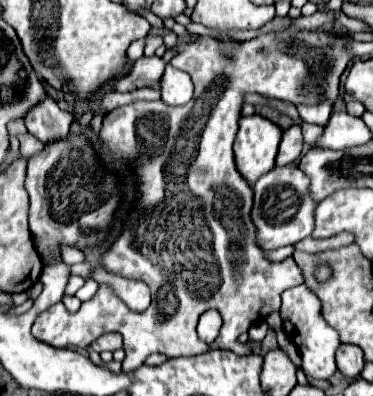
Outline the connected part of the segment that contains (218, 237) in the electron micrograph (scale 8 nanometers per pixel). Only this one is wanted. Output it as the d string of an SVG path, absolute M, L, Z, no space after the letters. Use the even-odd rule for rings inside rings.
M289 28L289 30L283 30L283 32L269 32L269 34L263 34L259 38L253 38L249 42L235 42L235 44L221 44L217 42L215 38L207 38L207 36L201 36L197 42L189 42L187 38L179 38L179 44L177 44L177 50L179 54L171 60L171 64L183 72L187 72L191 78L193 78L193 84L195 84L195 96L183 104L183 106L167 106L163 104L161 100L155 100L155 102L133 102L129 106L119 106L115 110L111 110L105 118L103 118L103 126L101 126L101 132L99 132L99 148L101 148L101 156L105 162L119 162L121 158L131 162L133 164L133 172L137 174L139 178L139 198L137 202L133 204L133 210L129 212L129 218L125 222L125 230L123 234L115 240L115 244L101 256L101 262L103 262L103 268L113 272L113 274L119 274L119 276L125 276L125 278L135 278L135 280L143 280L149 288L151 288L151 296L153 296L153 302L151 306L145 310L145 312L131 312L113 292L109 286L101 284L99 286L99 292L89 300L89 302L83 302L79 312L71 314L65 310L65 306L49 306L45 312L37 314L35 322L33 322L33 336L51 344L51 346L57 346L57 348L67 348L69 344L75 344L75 346L81 346L81 348L87 348L87 344L91 344L93 340L97 340L101 334L105 332L119 332L119 334L125 334L125 342L127 342L127 358L125 358L125 372L135 372L139 366L145 364L147 356L151 354L165 354L169 358L175 358L175 356L197 356L197 354L203 354L203 352L209 352L209 350L233 350L235 354L249 354L249 346L247 344L239 344L237 338L239 334L247 332L251 328L251 324L255 324L257 320L265 320L271 312L279 310L281 306L281 294L287 290L287 288L293 288L293 286L299 286L305 282L303 278L303 272L299 270L299 266L295 264L295 260L287 258L283 262L273 262L267 258L265 250L261 250L257 246L257 228L251 220L251 208L253 208L253 188L251 184L247 184L243 180L243 176L239 174L237 166L235 166L235 154L233 154L233 140L235 140L235 134L237 134L237 120L241 118L241 104L243 104L243 94L245 92L257 92L257 94L263 94L263 96L271 96L271 98L279 98L279 100L289 100L289 102L321 102L321 100L337 100L339 96L339 78L347 66L347 62L351 60L349 54L343 50L347 38L341 36L341 34L333 34L333 32L309 32L309 30L295 30L295 28ZM207 310L217 310L223 318L223 326L221 326L221 334L211 342L203 342L201 338L197 338L197 320L203 312Z

